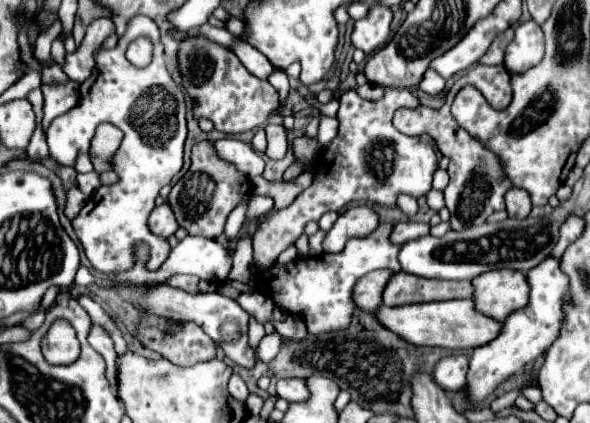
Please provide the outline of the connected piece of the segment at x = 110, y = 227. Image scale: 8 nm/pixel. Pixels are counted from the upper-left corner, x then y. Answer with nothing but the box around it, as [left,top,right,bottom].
[48,17,186,275]

